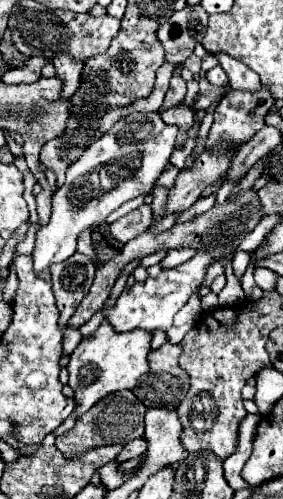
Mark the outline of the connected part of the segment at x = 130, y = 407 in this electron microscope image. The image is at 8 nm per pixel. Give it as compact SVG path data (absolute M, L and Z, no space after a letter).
M120 390L112 392L112 396L106 396L104 400L96 402L86 414L82 414L76 420L76 426L56 438L56 448L64 456L76 456L84 450L96 448L96 446L110 446L110 444L126 444L134 438L140 438L144 434L144 412L146 406L132 394L132 390Z

